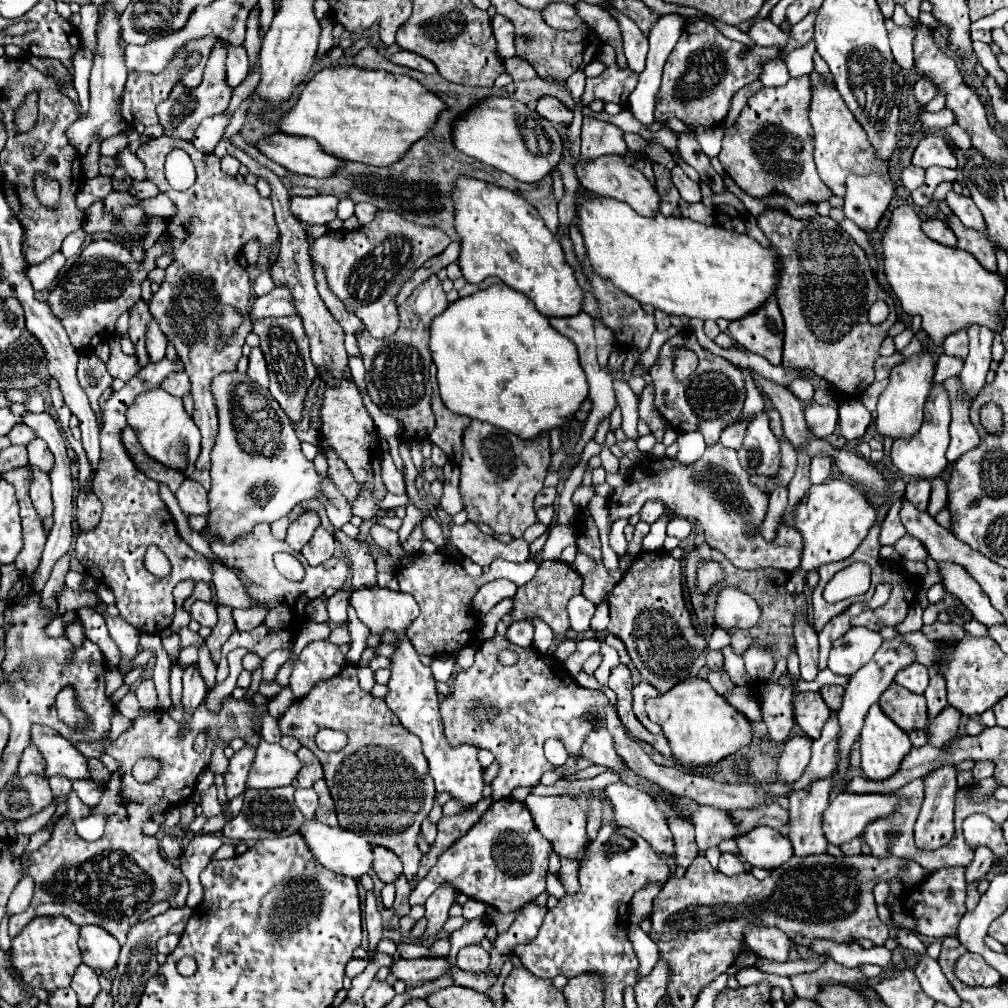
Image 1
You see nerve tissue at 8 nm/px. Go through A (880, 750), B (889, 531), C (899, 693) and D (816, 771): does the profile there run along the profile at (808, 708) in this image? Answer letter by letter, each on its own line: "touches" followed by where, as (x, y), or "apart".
A: apart
B: apart
C: apart
D: touches (822, 728)

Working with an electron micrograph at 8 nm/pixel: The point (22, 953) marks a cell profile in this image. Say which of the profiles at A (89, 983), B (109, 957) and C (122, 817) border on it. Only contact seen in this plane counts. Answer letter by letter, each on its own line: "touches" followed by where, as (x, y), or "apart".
A: touches (73, 973)
B: touches (78, 945)
C: touches (49, 916)

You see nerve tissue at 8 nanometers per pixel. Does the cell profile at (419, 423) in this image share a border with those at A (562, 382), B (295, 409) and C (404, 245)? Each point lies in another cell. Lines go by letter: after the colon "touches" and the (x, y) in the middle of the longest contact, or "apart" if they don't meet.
A: touches (429, 331)
B: apart
C: touches (389, 335)

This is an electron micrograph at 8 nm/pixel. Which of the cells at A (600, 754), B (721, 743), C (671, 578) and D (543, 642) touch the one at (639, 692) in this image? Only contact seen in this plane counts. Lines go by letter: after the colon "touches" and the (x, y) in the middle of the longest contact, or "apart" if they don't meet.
A: apart
B: touches (647, 713)
C: touches (652, 685)
D: apart

